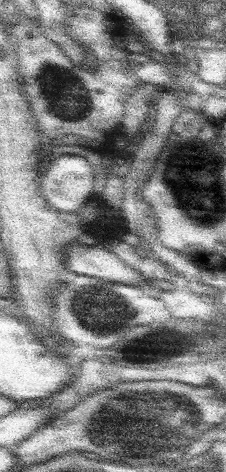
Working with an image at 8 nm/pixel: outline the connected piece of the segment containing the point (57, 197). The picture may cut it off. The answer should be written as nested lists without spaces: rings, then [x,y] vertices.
[[[63,155],[52,160],[52,167],[41,179],[45,199],[59,211],[78,211],[93,196],[93,169],[79,155]]]

